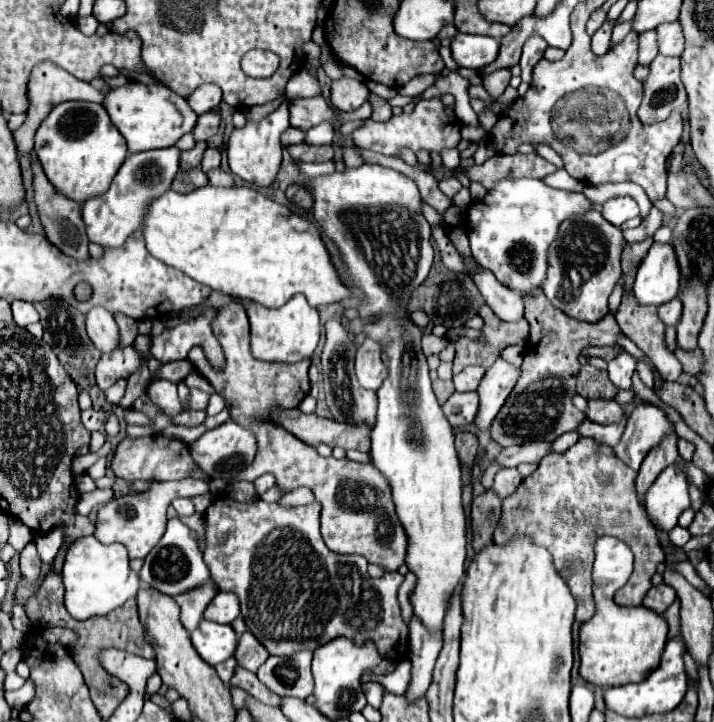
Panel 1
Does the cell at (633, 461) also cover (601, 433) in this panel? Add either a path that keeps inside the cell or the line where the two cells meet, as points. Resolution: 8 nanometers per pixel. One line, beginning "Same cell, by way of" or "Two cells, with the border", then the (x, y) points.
Two cells, with the border (612, 446), (615, 446), (620, 441), (627, 426), (628, 418), (633, 413), (634, 408), (645, 403)

